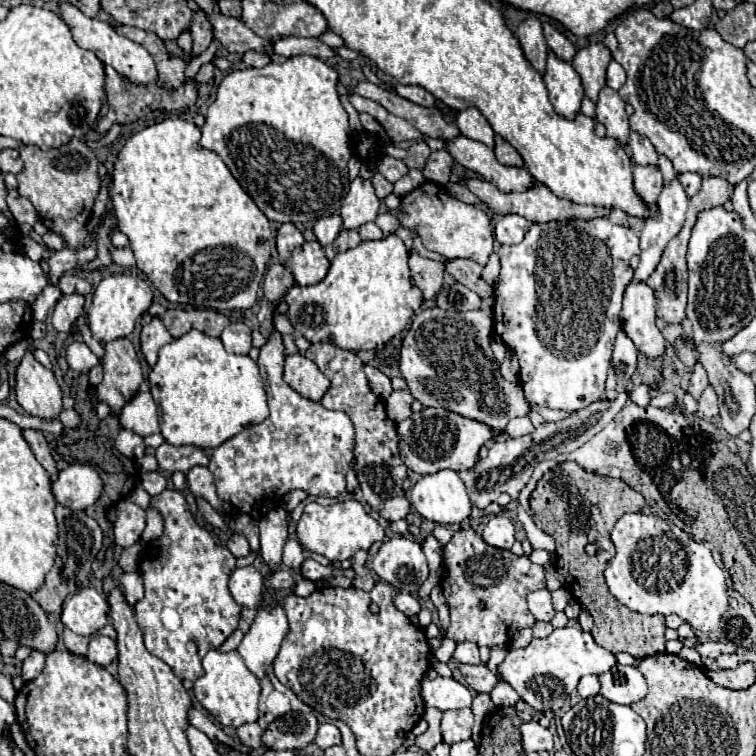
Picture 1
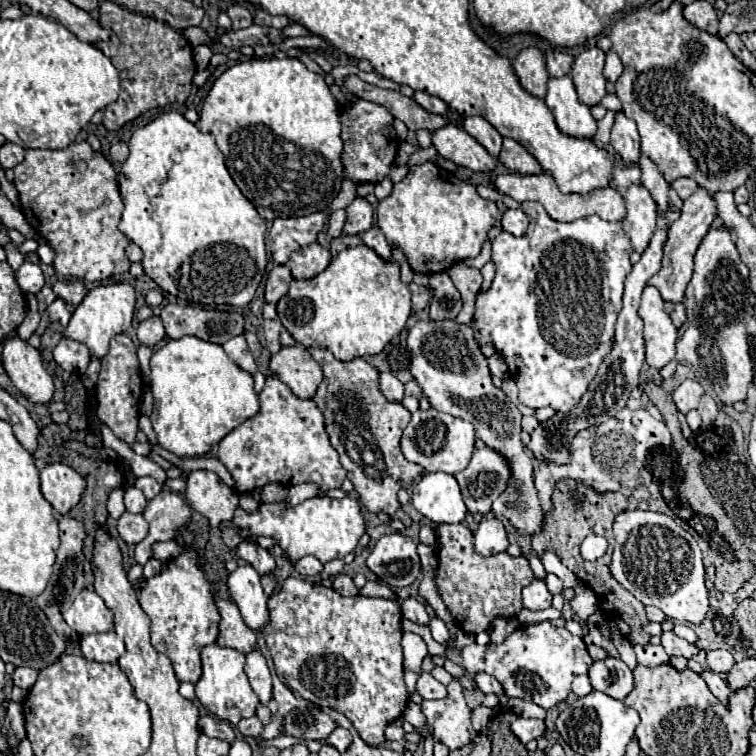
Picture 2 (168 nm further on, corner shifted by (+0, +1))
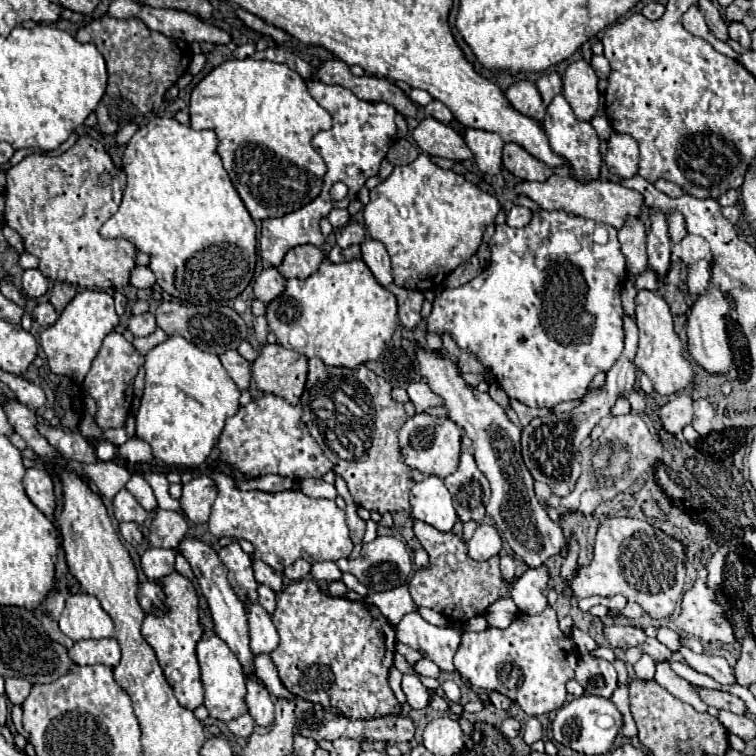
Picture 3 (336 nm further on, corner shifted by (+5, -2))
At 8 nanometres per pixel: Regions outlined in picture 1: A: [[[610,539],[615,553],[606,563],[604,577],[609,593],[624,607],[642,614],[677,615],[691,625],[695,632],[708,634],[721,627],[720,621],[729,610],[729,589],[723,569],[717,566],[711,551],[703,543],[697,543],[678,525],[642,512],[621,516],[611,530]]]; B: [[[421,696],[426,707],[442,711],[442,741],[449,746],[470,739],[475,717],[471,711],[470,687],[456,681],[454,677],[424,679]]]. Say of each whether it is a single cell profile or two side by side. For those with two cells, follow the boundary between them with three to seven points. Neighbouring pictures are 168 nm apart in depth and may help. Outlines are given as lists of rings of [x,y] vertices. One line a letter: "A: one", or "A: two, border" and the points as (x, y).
A: one
B: two, border (470, 708), (463, 707), (443, 712)

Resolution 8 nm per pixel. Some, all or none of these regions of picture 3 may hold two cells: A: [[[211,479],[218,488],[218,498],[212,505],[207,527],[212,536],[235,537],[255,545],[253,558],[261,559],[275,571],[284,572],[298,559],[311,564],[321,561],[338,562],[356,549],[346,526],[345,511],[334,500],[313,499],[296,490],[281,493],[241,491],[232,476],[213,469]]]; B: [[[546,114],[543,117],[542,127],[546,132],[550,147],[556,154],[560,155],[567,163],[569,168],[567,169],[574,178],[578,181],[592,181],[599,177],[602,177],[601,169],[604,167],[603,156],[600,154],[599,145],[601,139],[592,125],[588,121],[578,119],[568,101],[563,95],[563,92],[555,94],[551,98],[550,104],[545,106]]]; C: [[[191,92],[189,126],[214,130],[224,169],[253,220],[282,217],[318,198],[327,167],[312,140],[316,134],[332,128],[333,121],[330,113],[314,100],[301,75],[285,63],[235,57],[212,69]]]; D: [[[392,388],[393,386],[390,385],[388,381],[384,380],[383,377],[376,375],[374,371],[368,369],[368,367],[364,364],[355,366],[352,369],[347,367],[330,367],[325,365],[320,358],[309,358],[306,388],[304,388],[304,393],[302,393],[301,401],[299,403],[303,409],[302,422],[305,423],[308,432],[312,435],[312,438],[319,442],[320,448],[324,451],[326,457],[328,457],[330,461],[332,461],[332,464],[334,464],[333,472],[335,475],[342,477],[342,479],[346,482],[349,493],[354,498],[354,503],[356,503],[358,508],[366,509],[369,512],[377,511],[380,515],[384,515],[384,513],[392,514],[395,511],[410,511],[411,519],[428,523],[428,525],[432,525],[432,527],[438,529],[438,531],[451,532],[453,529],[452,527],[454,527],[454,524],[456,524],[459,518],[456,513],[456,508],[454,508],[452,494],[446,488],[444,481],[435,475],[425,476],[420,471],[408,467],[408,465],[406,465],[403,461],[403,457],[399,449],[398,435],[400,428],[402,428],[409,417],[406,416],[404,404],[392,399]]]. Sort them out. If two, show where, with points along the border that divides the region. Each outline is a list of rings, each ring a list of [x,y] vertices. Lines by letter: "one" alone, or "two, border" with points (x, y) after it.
A: one
B: one
C: one
D: two, border (425, 476), (409, 490), (408, 502), (410, 510)

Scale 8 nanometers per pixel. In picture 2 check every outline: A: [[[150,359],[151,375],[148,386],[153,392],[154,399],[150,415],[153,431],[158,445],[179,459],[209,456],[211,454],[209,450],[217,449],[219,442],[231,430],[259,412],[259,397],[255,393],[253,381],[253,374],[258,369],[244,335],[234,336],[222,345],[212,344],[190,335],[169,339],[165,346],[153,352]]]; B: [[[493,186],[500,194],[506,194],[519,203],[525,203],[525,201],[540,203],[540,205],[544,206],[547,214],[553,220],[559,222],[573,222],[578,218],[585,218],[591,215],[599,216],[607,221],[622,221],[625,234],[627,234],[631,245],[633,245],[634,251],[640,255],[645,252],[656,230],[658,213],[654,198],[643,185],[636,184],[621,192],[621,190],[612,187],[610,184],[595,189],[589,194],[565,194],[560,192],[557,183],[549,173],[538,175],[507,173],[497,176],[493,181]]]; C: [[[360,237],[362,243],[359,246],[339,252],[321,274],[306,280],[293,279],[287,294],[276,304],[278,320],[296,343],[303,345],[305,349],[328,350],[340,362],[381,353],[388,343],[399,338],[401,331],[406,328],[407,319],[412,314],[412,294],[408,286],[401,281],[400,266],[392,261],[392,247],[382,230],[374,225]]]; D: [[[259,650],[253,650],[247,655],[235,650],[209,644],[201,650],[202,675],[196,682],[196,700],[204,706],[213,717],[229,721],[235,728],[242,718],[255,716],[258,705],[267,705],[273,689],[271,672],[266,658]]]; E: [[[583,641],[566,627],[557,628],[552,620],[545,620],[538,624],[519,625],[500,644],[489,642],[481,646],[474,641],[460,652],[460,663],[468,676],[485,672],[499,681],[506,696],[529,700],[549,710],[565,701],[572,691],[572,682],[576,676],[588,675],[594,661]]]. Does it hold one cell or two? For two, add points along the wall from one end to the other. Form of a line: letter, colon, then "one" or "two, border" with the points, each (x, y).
A: two, border (222, 345), (224, 352), (242, 369), (252, 375)
B: two, border (623, 192), (625, 215), (622, 221)
C: two, border (362, 243), (368, 245), (382, 259), (391, 261)
D: two, border (246, 655), (243, 670), (250, 683), (250, 687), (260, 703)
E: one

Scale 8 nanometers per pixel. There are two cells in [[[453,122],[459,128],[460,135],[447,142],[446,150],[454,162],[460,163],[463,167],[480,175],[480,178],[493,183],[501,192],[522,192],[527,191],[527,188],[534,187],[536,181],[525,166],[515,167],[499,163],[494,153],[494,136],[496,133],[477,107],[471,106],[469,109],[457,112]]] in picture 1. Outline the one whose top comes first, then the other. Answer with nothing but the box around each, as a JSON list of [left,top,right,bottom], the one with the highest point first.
[[453,106,494,148],[446,137,535,192]]

